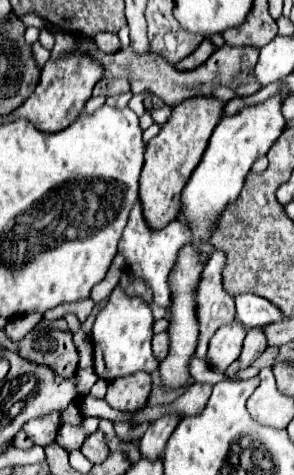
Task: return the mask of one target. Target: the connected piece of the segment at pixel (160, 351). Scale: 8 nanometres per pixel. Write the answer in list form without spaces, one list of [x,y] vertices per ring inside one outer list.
[[[156,334],[154,340],[152,340],[152,350],[154,350],[154,356],[158,360],[164,360],[164,356],[168,356],[168,334]]]

